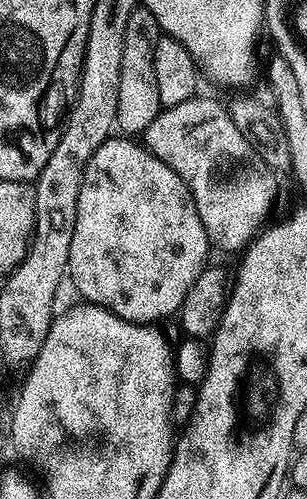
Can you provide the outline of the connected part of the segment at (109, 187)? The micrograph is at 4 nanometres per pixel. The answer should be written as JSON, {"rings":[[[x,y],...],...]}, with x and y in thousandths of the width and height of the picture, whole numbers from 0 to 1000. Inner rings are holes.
{"rings":[[[365,271],[303,303],[251,391],[251,447],[212,533],[225,563],[244,569],[274,605],[342,615],[450,651],[531,647],[518,643],[580,629],[616,575],[629,575],[629,559],[678,529],[674,499],[681,485],[629,391],[564,335],[524,327],[476,291],[414,271]]]}

